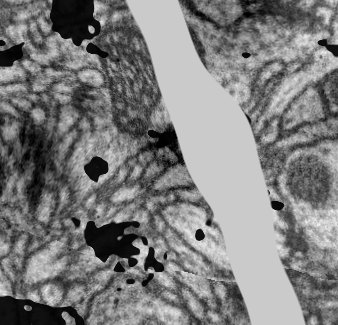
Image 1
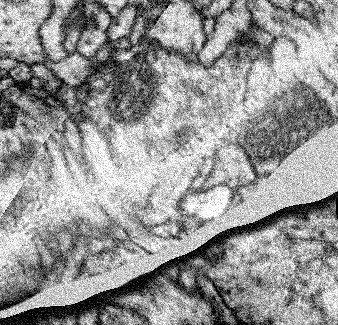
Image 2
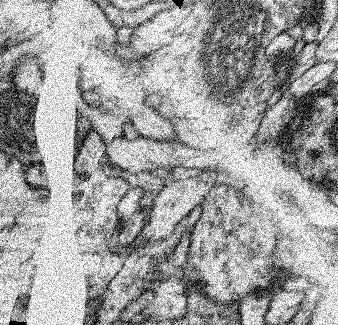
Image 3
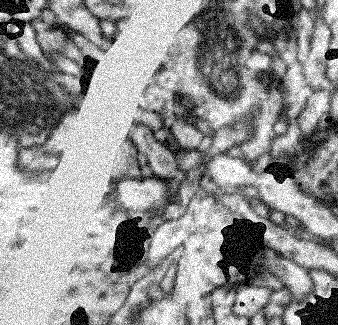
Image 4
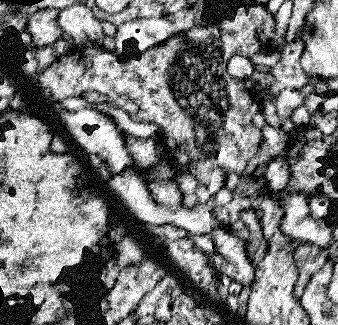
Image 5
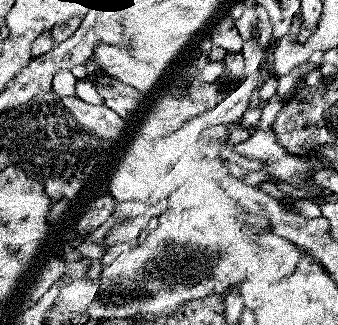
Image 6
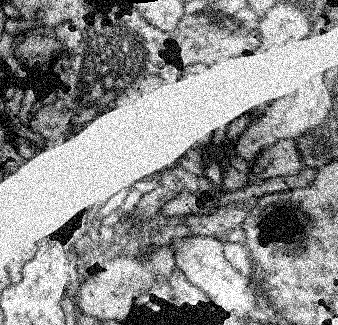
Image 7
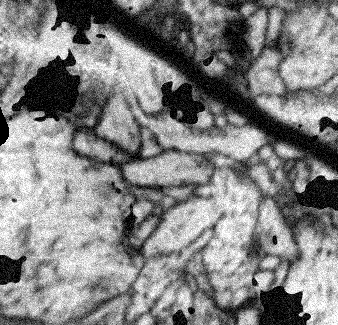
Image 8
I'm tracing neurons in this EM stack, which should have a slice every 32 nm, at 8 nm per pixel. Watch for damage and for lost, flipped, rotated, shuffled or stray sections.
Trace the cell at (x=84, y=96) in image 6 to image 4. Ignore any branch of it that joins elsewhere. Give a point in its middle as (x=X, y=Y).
(x=67, y=65)

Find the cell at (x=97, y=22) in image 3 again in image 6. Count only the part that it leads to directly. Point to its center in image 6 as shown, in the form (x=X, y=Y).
(x=112, y=61)

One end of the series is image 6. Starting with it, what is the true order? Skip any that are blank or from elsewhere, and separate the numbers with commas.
6, 2, 4, 3, 8, 5, 1, 7

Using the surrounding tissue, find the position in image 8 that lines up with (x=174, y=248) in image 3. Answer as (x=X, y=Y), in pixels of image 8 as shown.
(x=187, y=259)

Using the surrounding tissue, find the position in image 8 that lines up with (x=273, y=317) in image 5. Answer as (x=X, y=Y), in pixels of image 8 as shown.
(x=319, y=281)

